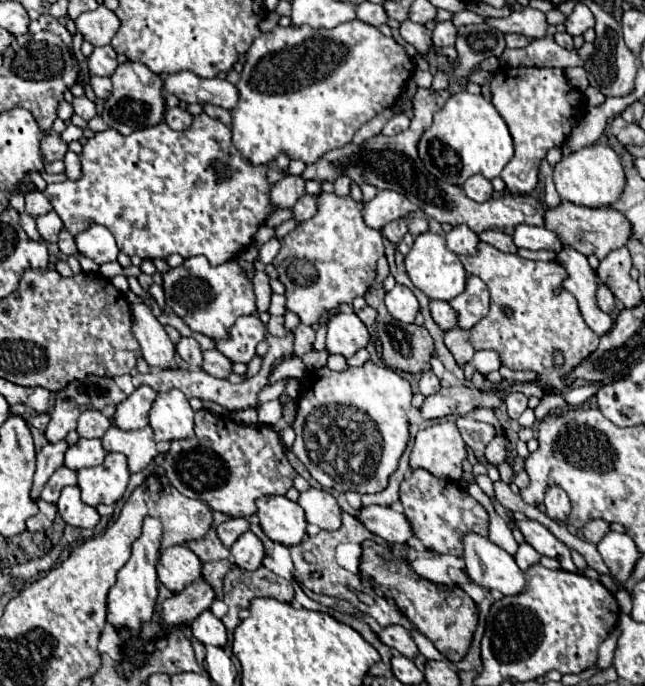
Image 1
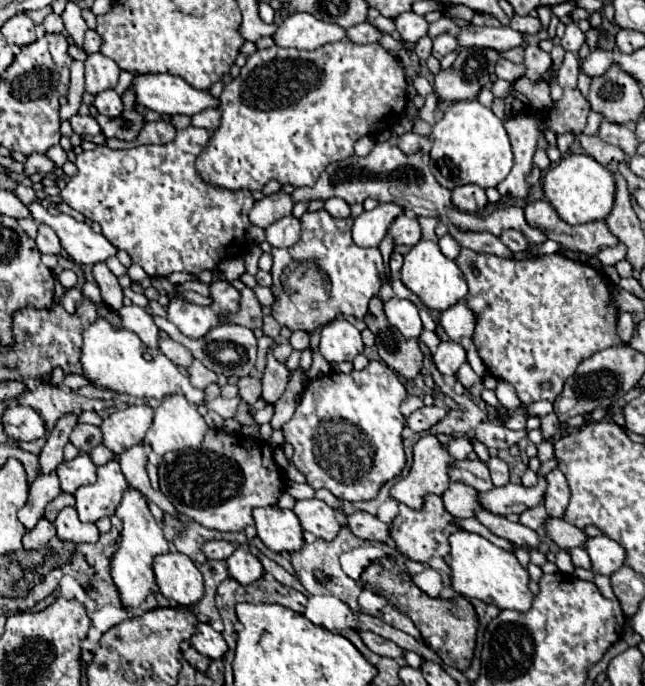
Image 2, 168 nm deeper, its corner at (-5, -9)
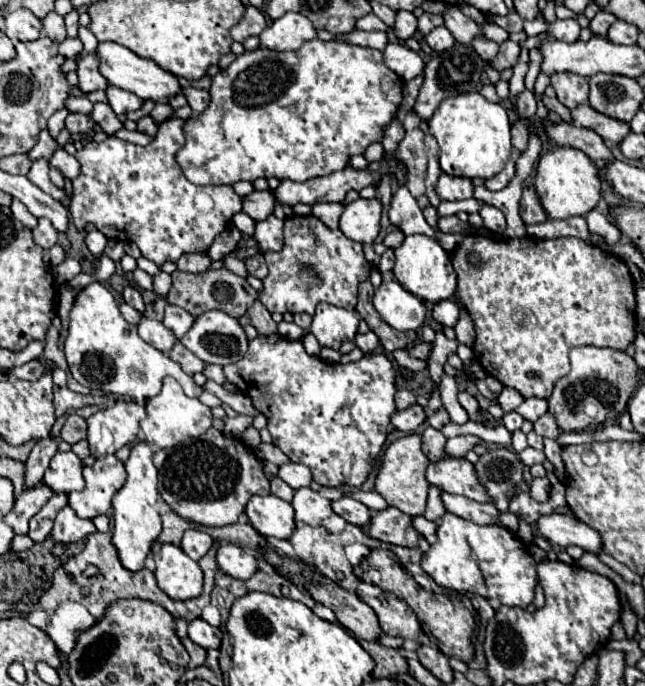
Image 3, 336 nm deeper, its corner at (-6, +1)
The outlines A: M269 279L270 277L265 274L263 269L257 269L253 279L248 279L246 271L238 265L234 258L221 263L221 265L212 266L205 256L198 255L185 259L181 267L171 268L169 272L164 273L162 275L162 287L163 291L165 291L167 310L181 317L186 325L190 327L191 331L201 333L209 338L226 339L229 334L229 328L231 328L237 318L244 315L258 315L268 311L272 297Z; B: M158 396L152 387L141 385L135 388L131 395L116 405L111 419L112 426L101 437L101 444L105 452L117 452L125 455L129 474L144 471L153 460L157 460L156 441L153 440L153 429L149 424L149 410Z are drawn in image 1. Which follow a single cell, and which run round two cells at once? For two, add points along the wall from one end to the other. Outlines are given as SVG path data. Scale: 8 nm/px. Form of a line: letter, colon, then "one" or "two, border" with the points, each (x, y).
A: two, border (252, 280), (254, 297), (256, 313)
B: two, border (112, 426), (114, 425), (122, 430), (134, 430), (147, 426)

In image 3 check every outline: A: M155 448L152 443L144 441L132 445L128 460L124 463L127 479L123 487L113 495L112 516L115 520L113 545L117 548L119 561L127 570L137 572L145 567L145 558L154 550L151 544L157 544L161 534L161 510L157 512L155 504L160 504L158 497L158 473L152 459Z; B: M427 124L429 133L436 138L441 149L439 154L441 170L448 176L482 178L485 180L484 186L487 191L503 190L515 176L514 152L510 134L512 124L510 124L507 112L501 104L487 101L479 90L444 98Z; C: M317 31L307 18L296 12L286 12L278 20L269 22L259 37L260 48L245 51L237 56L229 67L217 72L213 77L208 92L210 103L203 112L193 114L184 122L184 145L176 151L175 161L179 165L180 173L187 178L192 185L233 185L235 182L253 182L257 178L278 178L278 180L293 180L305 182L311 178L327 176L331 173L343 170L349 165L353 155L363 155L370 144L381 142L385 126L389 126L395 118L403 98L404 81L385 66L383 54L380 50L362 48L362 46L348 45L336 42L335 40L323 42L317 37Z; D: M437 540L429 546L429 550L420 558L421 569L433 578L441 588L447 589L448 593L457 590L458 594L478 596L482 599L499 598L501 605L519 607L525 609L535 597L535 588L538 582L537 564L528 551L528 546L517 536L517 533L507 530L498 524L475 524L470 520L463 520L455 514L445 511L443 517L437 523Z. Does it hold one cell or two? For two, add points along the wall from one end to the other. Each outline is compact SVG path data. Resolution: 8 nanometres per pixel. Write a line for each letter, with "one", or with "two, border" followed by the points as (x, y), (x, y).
A: one
B: two, border (513, 156), (497, 173), (485, 180)
C: two, border (315, 38), (313, 37), (305, 41), (296, 49), (285, 51), (275, 51), (260, 47)
D: one

